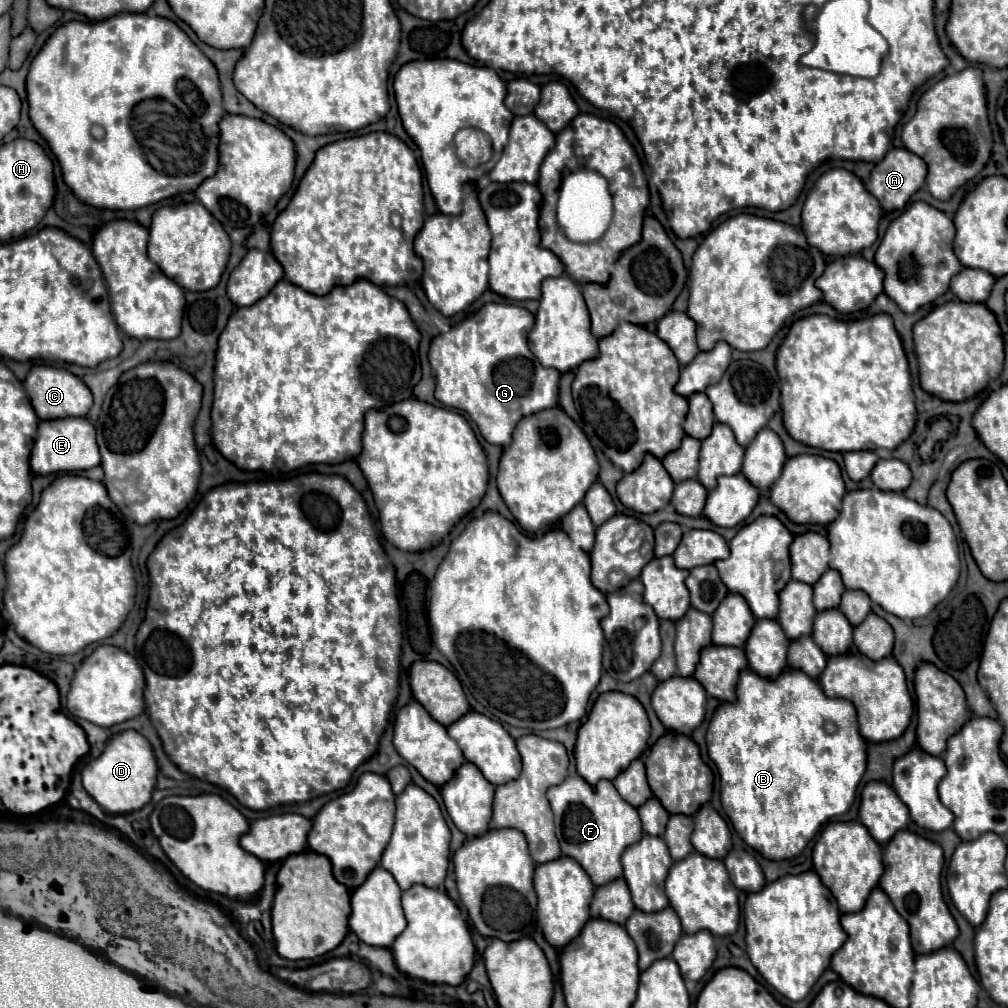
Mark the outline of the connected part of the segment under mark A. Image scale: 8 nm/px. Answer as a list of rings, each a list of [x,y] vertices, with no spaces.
[[[890,149],[872,169],[866,189],[880,201],[882,209],[902,209],[908,199],[924,185],[928,167],[908,149]]]

